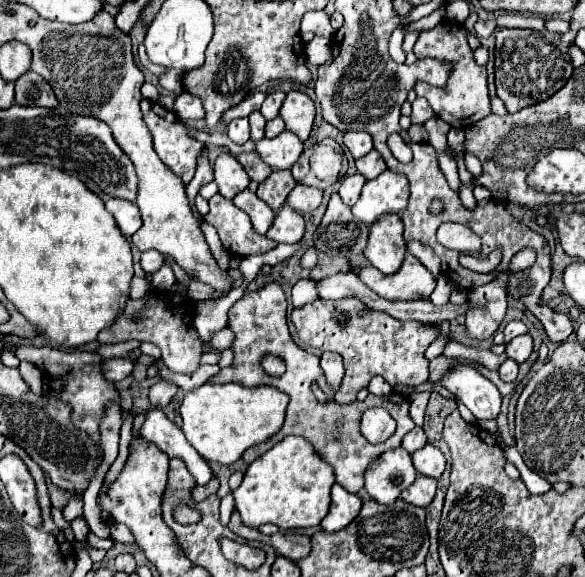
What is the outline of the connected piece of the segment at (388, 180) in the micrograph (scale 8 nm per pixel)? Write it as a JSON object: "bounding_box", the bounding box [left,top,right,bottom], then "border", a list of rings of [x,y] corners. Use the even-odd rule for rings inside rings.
{"bounding_box":[352,169,410,224],"border":[[[386,169],[374,180],[364,184],[362,196],[360,200],[352,206],[352,214],[364,222],[364,224],[372,224],[376,222],[382,214],[400,214],[406,206],[408,206],[408,196],[410,196],[409,182],[405,175],[392,172]]]}

